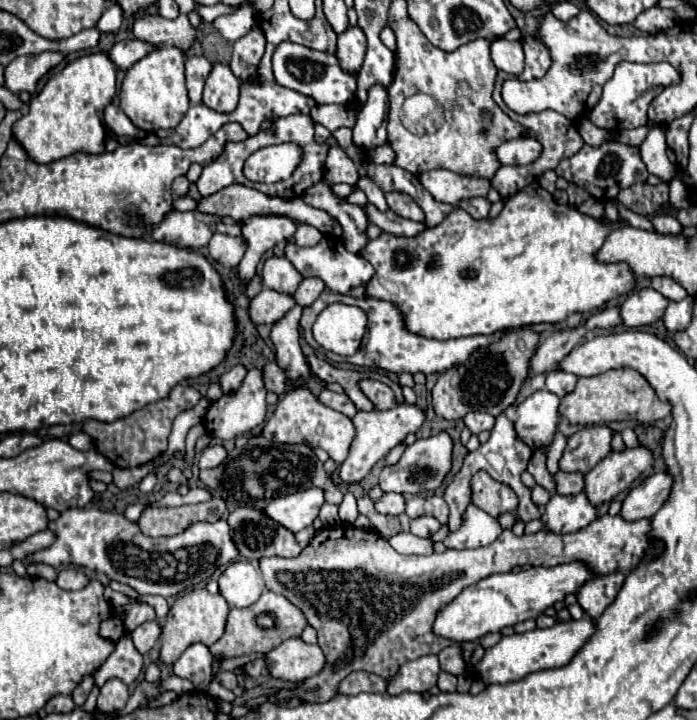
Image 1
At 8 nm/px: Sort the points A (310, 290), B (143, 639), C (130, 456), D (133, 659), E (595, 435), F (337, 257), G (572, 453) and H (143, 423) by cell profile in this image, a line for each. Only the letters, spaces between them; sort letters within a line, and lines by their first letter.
A
B
C H
D
E G
F

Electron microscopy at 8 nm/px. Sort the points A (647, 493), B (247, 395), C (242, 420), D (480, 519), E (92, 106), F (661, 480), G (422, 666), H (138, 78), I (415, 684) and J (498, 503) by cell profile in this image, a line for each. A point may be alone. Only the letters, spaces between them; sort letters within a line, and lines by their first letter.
A F
B C
D
E
G I
H
J

